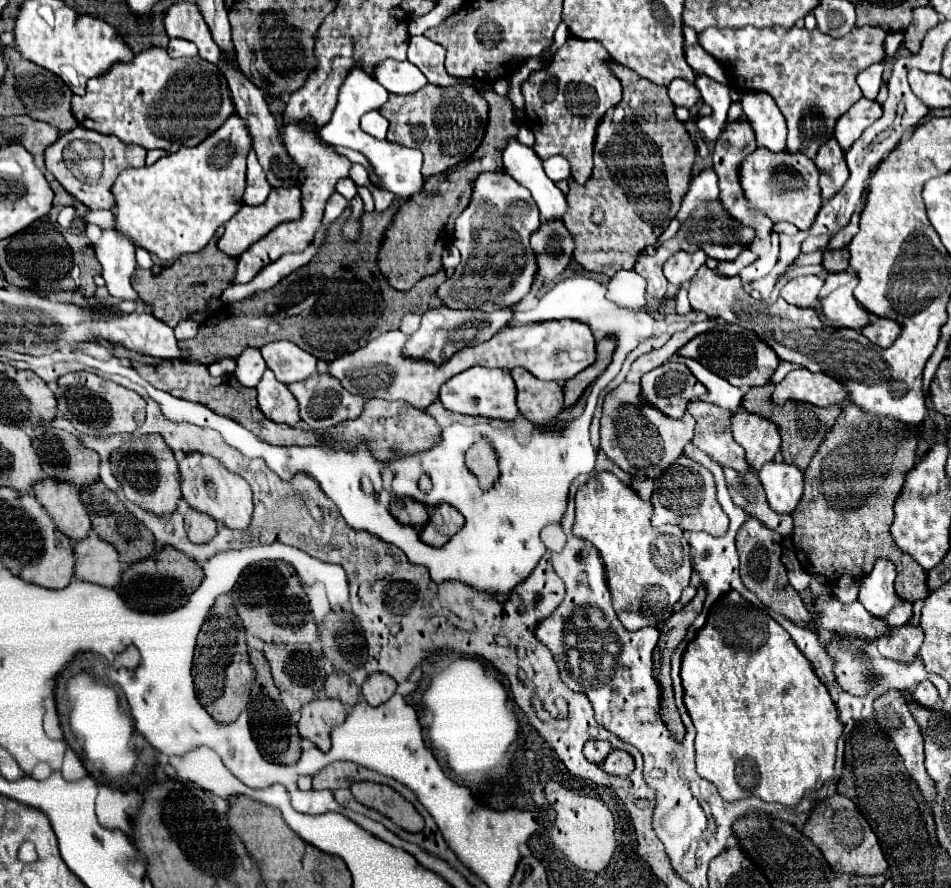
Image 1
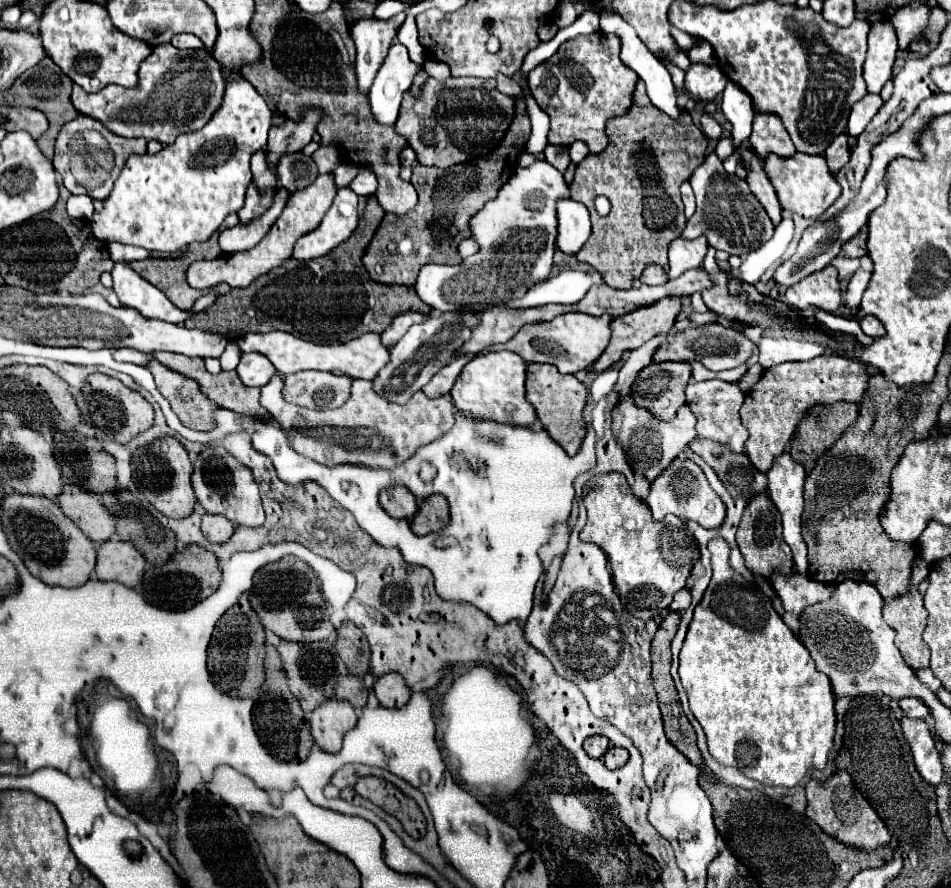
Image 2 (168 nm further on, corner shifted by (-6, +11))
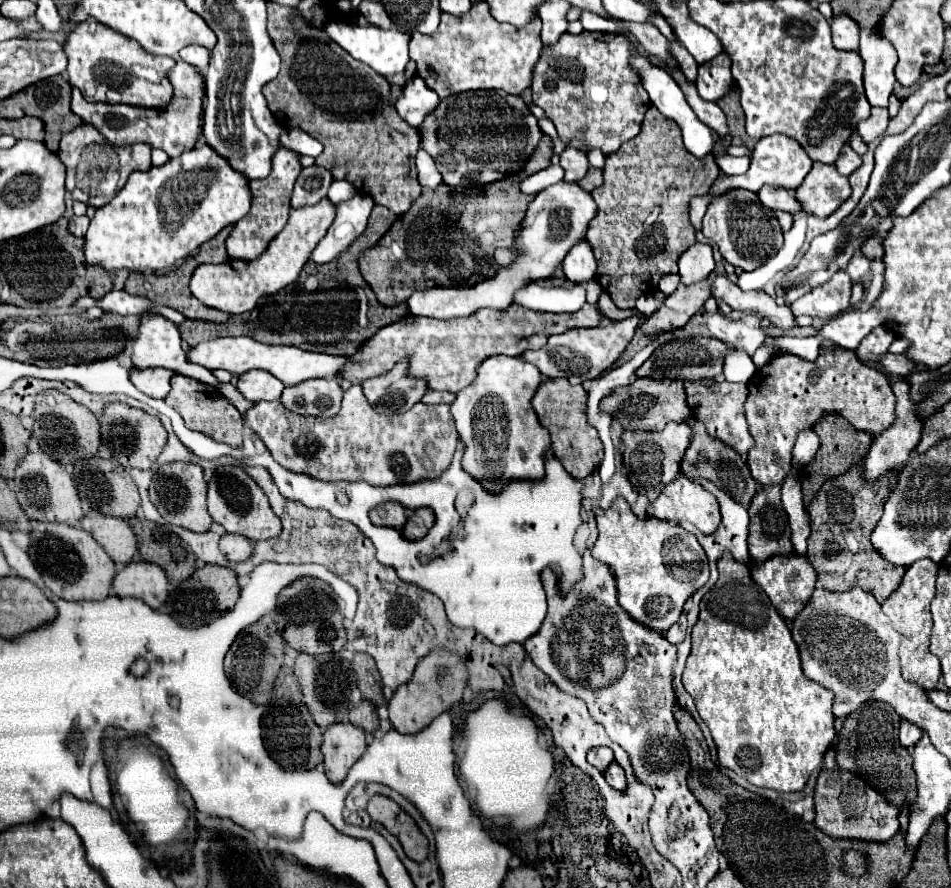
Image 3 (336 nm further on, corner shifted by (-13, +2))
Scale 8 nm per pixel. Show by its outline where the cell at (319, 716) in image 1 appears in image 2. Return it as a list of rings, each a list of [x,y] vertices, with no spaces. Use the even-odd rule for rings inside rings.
[[[329,699],[317,707],[311,715],[311,735],[319,747],[327,753],[337,753],[341,749],[343,737],[349,729],[357,725],[357,713],[349,703]]]

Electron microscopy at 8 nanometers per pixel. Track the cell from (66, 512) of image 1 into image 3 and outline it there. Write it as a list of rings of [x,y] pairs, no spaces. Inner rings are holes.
[[[90,510],[82,516],[80,528],[90,532],[116,564],[128,564],[134,558],[136,536],[124,518],[104,516],[96,510]]]

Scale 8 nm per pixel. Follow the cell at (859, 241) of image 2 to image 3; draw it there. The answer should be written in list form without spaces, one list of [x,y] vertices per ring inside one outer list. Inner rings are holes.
[[[870,236],[870,240],[866,240],[866,244],[862,244],[860,248],[862,256],[874,260],[874,258],[882,258],[884,256],[884,248],[882,248],[882,238],[880,236]]]

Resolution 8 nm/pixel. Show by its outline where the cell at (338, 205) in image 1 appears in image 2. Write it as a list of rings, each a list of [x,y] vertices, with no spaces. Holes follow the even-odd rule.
[[[343,187],[337,191],[337,197],[321,225],[295,243],[293,257],[309,261],[327,255],[339,243],[349,239],[349,235],[357,229],[357,221],[357,195],[349,187]]]

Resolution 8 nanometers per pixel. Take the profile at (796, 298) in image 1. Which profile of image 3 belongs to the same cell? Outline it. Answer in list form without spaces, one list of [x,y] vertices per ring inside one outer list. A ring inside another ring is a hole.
[[[836,272],[826,284],[792,302],[790,310],[794,312],[794,316],[812,316],[822,320],[836,318],[850,306],[850,286],[850,276],[844,272]]]

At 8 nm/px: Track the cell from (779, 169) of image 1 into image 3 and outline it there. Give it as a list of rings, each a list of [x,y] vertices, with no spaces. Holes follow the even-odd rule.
[[[814,162],[806,180],[798,186],[798,190],[794,190],[794,194],[804,212],[824,220],[850,198],[852,190],[848,178],[840,176],[834,166]]]

